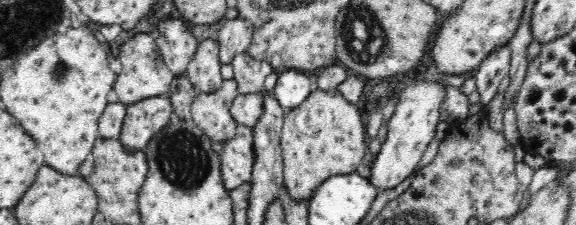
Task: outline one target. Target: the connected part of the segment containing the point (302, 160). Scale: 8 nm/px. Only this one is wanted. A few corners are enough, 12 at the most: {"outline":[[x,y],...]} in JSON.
{"outline":[[337,90],[284,115],[283,185],[308,203],[366,155],[361,108]]}

